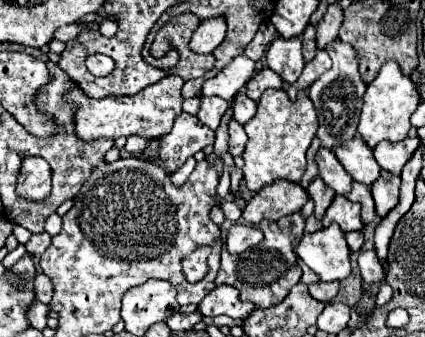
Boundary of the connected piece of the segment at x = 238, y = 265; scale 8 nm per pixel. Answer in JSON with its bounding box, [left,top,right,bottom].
[216,213,304,309]

